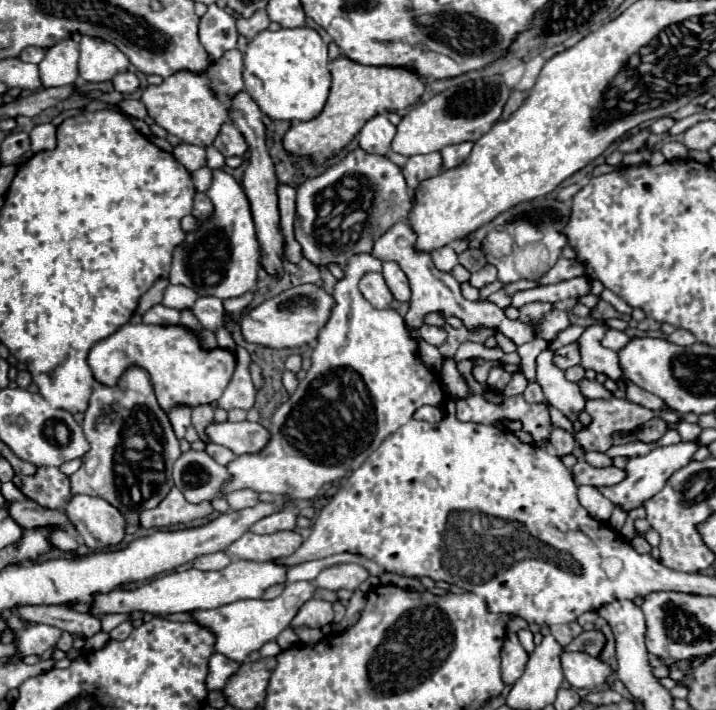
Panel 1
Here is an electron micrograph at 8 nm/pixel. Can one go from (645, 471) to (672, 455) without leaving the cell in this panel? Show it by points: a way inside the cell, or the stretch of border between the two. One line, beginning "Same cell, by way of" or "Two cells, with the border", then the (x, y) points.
Same cell, by way of (658, 465)

